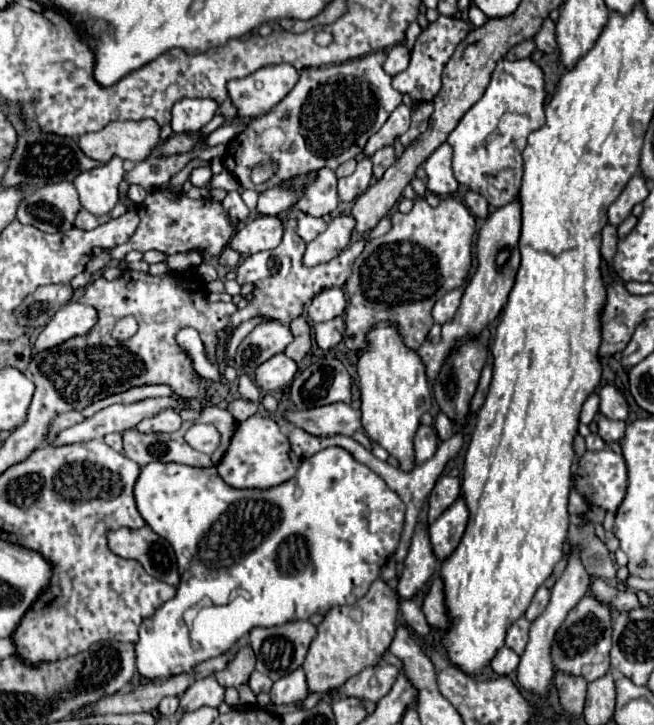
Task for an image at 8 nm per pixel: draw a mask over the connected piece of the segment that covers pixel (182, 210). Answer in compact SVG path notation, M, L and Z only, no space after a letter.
M159 188L147 194L145 202L137 206L137 214L141 218L135 234L123 244L117 246L113 252L119 254L115 258L125 258L131 251L147 252L159 250L163 254L187 254L187 252L199 252L203 260L217 258L225 246L229 244L229 238L233 236L233 226L229 220L229 214L221 206L221 202L211 198L191 200L187 196L175 200L175 194L167 188Z

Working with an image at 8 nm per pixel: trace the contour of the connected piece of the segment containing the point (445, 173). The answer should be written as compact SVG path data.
M441 144L423 164L425 174L427 174L427 190L437 194L437 196L447 196L457 190L457 180L451 170L451 158L453 150L449 144Z

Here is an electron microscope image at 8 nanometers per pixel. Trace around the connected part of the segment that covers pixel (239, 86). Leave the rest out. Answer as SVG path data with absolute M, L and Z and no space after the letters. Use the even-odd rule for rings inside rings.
M275 64L259 68L245 78L231 80L227 90L239 110L239 118L253 120L279 104L293 90L297 80L299 72L291 64Z

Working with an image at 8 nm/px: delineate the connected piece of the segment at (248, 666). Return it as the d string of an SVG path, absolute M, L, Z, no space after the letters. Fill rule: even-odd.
M245 644L245 646L233 656L233 660L227 664L225 670L215 672L215 680L217 680L221 686L225 686L225 688L229 688L229 686L239 688L243 682L249 680L249 676L251 676L253 670L255 670L255 654L253 654L251 646Z

